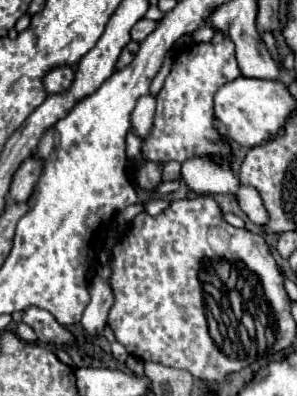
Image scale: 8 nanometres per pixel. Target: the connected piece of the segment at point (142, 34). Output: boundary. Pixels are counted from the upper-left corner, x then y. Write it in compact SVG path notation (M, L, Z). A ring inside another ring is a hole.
M142 18L142 20L138 20L138 22L134 24L134 28L130 30L130 36L132 36L134 42L142 42L154 28L156 28L156 22L154 22L154 20Z

